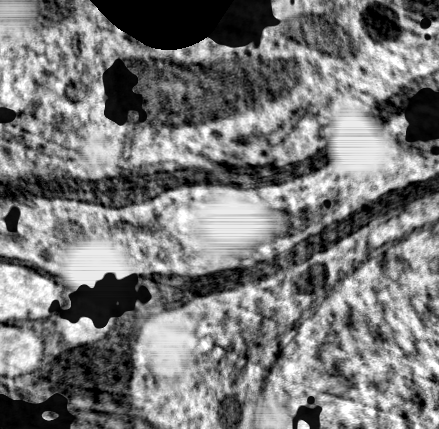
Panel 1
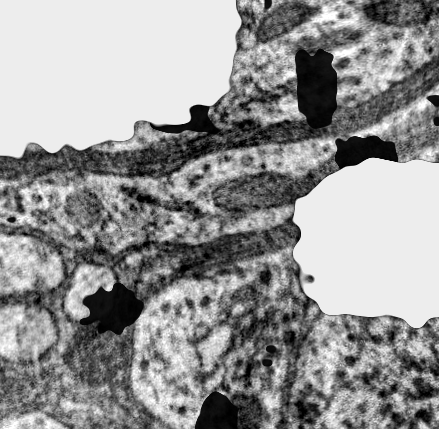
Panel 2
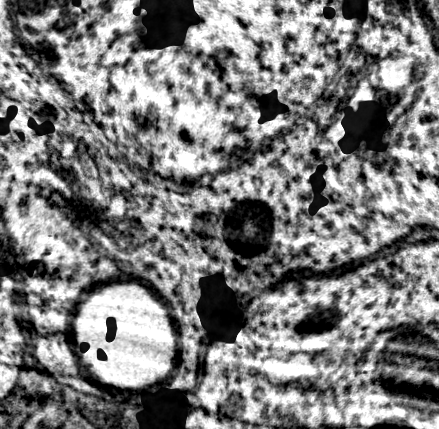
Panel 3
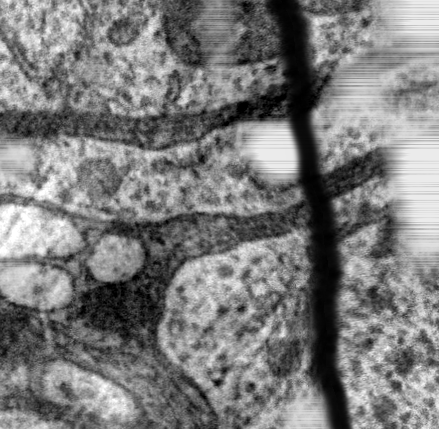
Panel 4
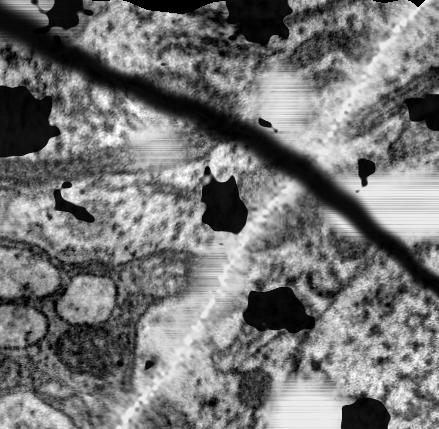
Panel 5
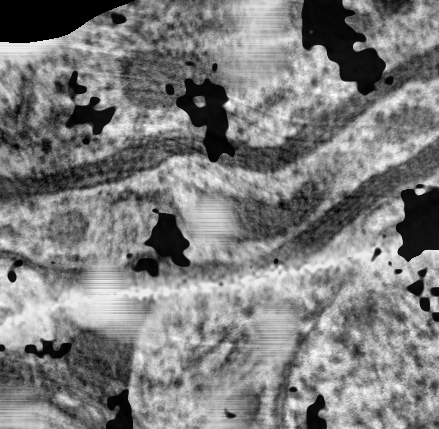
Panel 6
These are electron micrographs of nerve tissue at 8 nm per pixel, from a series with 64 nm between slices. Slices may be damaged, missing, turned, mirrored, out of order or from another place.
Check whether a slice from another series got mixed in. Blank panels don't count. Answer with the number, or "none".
3

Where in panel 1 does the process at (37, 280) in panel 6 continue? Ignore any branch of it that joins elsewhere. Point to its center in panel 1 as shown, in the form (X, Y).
(0, 293)

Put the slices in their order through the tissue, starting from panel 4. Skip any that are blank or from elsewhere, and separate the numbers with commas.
4, 1, 6, 5, 2

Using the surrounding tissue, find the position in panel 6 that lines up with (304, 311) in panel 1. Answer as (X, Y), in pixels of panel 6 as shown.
(321, 300)

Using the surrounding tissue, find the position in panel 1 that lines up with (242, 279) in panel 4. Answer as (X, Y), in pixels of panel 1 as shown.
(194, 334)

